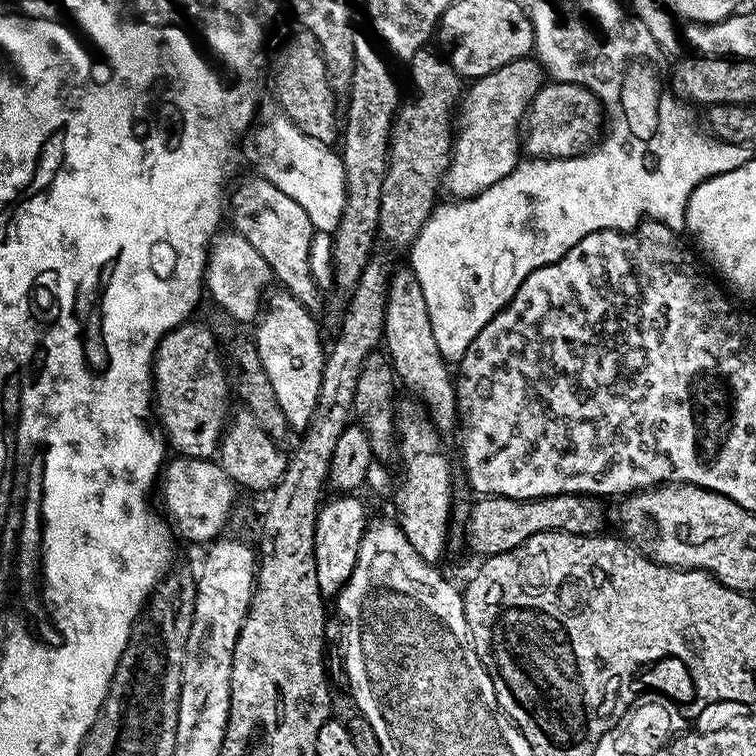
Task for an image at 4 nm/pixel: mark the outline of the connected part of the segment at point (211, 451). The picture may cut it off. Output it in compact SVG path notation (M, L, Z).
M192 323L179 324L173 332L167 332L156 347L156 359L152 362L154 412L158 420L160 416L159 427L167 443L171 447L173 444L181 457L211 460L217 455L230 416L230 379L225 361L222 358L220 361L216 353L215 334Z

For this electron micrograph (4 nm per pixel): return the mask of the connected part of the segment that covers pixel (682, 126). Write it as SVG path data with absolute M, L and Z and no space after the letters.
M632 68L632 72L628 72L628 80L624 80L624 96L628 96L628 104L624 104L624 108L628 108L627 125L629 126L631 139L628 140L628 148L624 148L624 152L620 152L620 156L612 156L612 160L604 160L604 152L600 152L600 156L581 154L566 157L568 164L562 163L561 160L525 159L523 162L517 163L516 168L510 175L494 182L494 186L490 186L486 191L480 192L476 196L461 199L459 202L448 202L452 204L441 203L429 216L427 222L420 227L419 234L410 245L410 253L412 252L410 267L413 274L418 278L418 286L422 286L422 294L426 294L426 310L430 310L430 326L434 330L434 342L438 342L438 350L444 360L449 362L461 360L466 354L470 342L474 342L474 338L478 338L482 326L486 326L486 322L493 320L497 312L501 312L512 301L518 286L522 286L524 279L534 270L558 262L558 258L562 258L575 244L582 242L582 238L586 238L586 234L594 234L602 230L631 232L645 220L657 220L673 230L683 229L686 206L694 189L699 184L706 183L710 178L721 176L722 173L730 170L738 170L738 166L742 166L747 160L753 159L754 152L752 152L751 147L742 144L727 144L721 140L715 140L708 135L707 131L702 130L697 121L696 125L692 121L693 109L685 101L673 96L666 87L665 81L664 84L660 81L661 78L659 71L648 72L648 68Z

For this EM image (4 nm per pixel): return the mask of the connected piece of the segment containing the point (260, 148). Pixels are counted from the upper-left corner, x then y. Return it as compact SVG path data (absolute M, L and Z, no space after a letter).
M279 110L268 114L261 113L258 123L251 126L240 142L240 152L247 162L255 169L259 177L270 181L278 190L287 194L306 212L315 231L335 233L341 220L342 210L345 208L345 166L339 153L334 148L302 134L287 115Z

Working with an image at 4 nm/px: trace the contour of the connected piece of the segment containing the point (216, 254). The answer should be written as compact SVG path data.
M224 230L213 239L208 249L208 267L206 269L206 288L216 299L216 304L228 316L236 320L255 321L262 312L265 299L264 287L273 283L274 277L266 258L233 230Z

